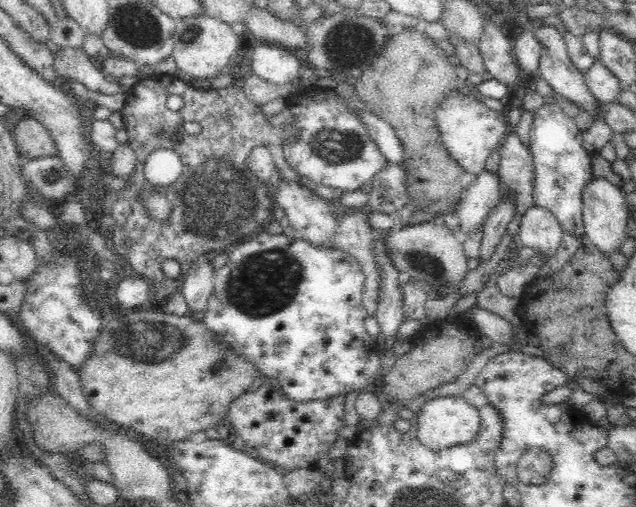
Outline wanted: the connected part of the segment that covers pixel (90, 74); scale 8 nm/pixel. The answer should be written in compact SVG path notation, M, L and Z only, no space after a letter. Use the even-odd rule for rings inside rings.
M83 47L54 50L54 69L60 76L74 78L89 90L105 95L127 92L138 80L136 76L122 76L117 80L106 78L89 60Z

